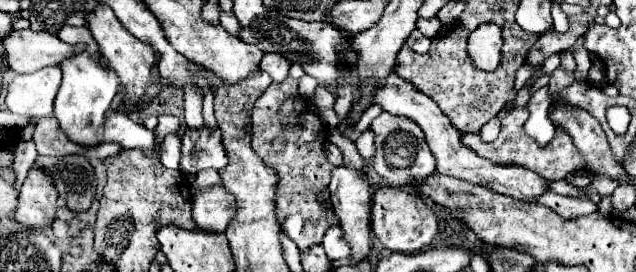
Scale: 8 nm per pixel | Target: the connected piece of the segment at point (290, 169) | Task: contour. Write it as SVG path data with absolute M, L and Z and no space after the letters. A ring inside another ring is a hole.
M287 78L281 84L271 84L253 106L253 150L265 160L265 164L273 166L279 172L277 186L277 218L285 234L299 246L299 250L309 248L311 244L321 244L327 228L337 224L333 212L325 212L319 206L315 192L325 190L331 180L333 164L327 160L323 142L327 134L327 126L319 118L319 114L309 108L309 104L299 94L299 80ZM285 100L293 100L293 112L287 120L279 120L279 108Z

